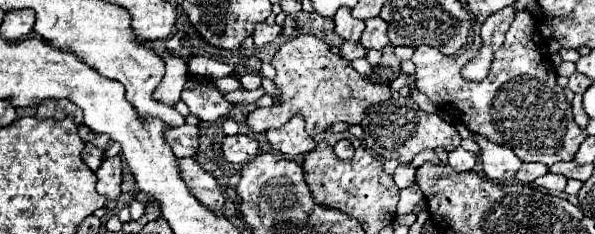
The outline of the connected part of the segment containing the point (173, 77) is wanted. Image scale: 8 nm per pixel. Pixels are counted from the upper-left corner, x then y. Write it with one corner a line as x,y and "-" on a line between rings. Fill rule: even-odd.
173,53
165,55
165,67
167,67
167,73
165,73
165,79
161,81
159,89
155,91
155,99
161,99
167,105
169,103
175,105
181,97
187,77
189,77
189,67
181,57
177,57

